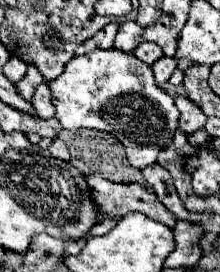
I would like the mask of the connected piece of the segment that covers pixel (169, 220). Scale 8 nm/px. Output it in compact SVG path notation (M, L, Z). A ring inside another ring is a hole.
M99 175L87 177L93 189L93 201L99 205L103 217L123 217L131 211L141 211L153 221L175 227L175 217L161 205L161 201L139 183L113 183Z

